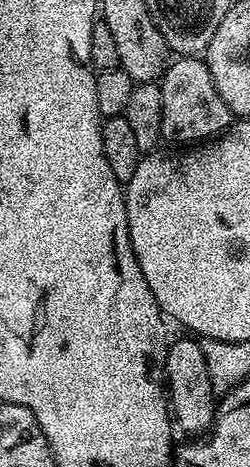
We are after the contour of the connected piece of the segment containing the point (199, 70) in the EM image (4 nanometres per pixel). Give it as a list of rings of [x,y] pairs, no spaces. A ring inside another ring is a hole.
[[[177,58],[166,67],[159,81],[163,98],[163,122],[161,135],[167,141],[178,140],[178,145],[189,146],[194,142],[205,142],[225,131],[234,123],[227,102],[219,98],[215,90],[215,78],[201,58]]]

